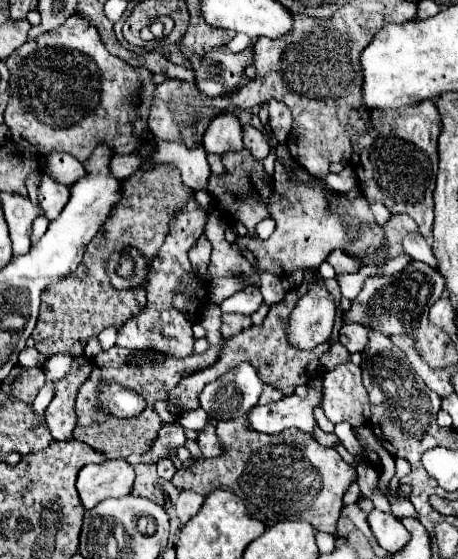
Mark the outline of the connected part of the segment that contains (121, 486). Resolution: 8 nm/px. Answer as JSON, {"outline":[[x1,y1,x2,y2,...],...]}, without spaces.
{"outline":[[124,459,100,465,84,465,78,473,76,489,86,509,96,507,108,497,126,497,132,491,134,469]]}

